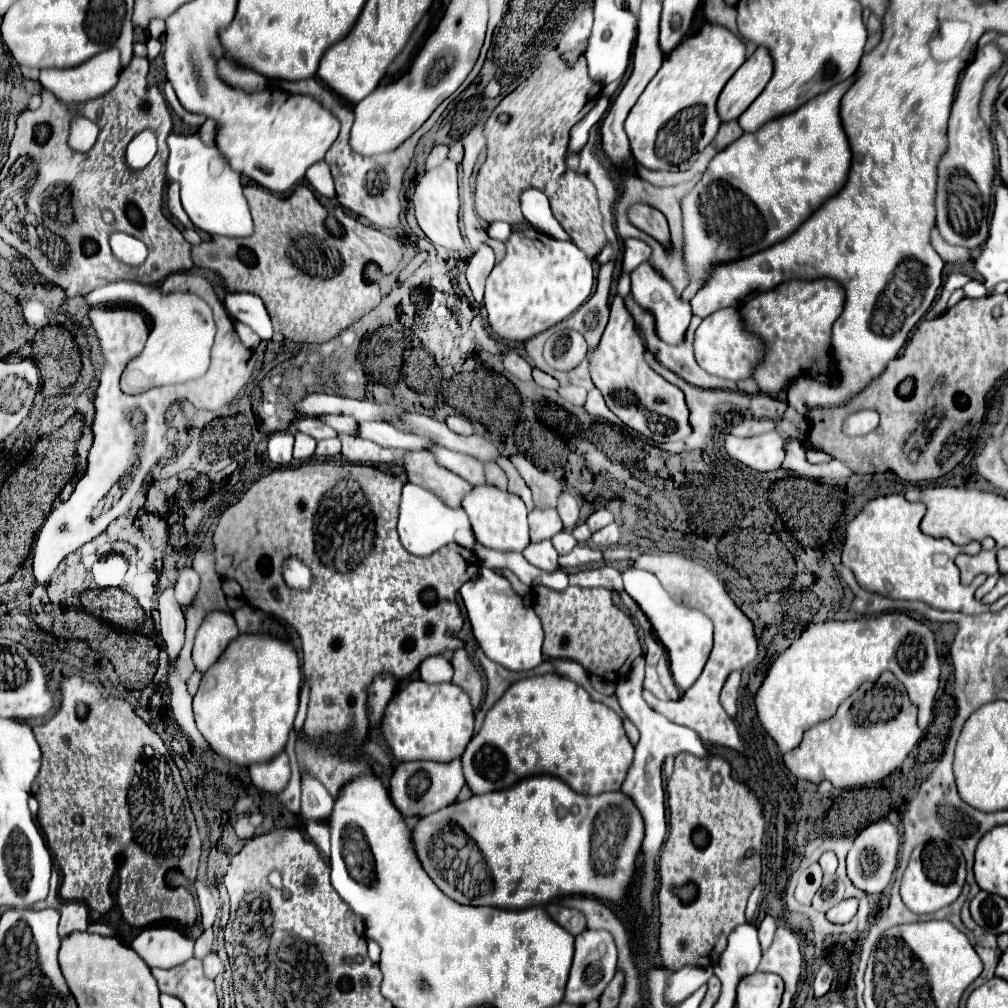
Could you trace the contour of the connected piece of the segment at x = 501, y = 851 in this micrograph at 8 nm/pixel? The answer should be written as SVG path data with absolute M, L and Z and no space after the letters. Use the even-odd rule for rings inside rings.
M538 774L538 776L530 776L530 778L524 778L520 780L518 784L506 788L506 790L498 790L498 792L488 792L488 794L482 794L482 796L470 796L468 800L464 802L454 802L430 816L424 816L418 820L418 824L412 828L412 846L416 850L416 856L422 864L426 864L426 874L428 876L434 876L434 860L428 858L428 848L430 848L430 836L434 836L434 832L438 832L438 828L442 828L442 824L446 822L458 822L462 824L462 830L470 836L471 840L477 844L480 848L481 855L487 864L488 871L494 876L494 888L490 888L490 894L482 898L480 904L486 904L486 906L496 906L496 908L530 908L530 906L540 906L540 904L546 904L550 902L552 898L556 896L572 896L572 894L592 894L596 898L602 898L602 900L612 900L612 902L624 902L624 894L626 894L626 888L634 876L634 868L636 868L636 858L638 858L638 852L640 852L640 846L642 846L642 838L644 838L644 822L642 822L642 816L638 812L638 808L632 804L630 798L626 798L622 792L606 792L606 794L600 794L600 796L582 796L582 794L576 794L574 790L568 788L568 784L564 784L560 778L556 776L548 776L548 774ZM550 788L556 788L556 790L562 790L562 796L558 792L554 792L556 796L550 796Z

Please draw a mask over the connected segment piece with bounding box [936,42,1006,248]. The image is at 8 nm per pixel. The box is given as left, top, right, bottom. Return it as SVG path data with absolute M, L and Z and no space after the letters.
M994 44L978 48L972 64L964 70L956 98L952 102L952 114L948 122L948 150L938 164L938 188L936 188L936 228L940 236L954 246L980 248L988 238L988 212L994 182L994 144L990 130L978 114L980 96L984 84L1004 66L1006 54Z

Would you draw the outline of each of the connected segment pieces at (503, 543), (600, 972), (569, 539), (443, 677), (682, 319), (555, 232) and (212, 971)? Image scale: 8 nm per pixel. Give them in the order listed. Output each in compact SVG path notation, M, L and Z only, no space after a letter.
M482 484L482 486L472 486L472 490L462 498L462 508L466 510L474 536L476 540L486 546L486 548L496 548L496 550L512 550L512 552L522 552L530 538L528 538L528 520L526 520L526 504L522 502L520 496L498 490L492 484Z
M586 930L576 936L576 952L574 952L574 964L570 970L570 978L566 984L566 994L562 1002L574 1004L574 1006L584 1006L590 1000L596 1000L602 996L604 988L610 984L610 980L616 974L616 962L618 962L618 952L614 938L606 930Z
M562 530L562 532L558 532L558 534L552 538L552 544L554 544L554 548L556 548L560 554L568 554L568 552L574 548L576 538L574 538L568 530Z
M428 656L418 670L424 670L424 680L426 682L450 682L452 680L452 664L442 656Z
M648 262L640 264L630 276L632 276L632 296L634 296L634 300L636 300L642 308L646 308L646 310L650 310L650 312L654 314L658 336L660 336L666 344L672 344L672 346L682 344L682 340L686 338L686 330L688 330L688 326L690 326L690 318L692 318L690 304L688 304L688 302L682 302L682 300L674 294L670 282L664 280Z
M526 190L522 196L522 214L524 218L540 232L546 232L558 240L570 240L570 236L562 230L558 220L552 216L548 198L540 190Z
M210 952L210 954L204 958L204 974L214 980L214 978L218 976L218 972L220 972L220 958L218 958L216 952Z

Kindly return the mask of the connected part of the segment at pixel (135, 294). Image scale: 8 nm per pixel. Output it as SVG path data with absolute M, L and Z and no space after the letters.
M112 282L102 288L92 290L86 296L88 306L98 304L116 304L116 302L130 302L140 306L152 318L152 334L144 350L126 366L122 374L122 390L126 394L142 394L150 388L182 384L188 380L202 378L210 366L210 348L214 340L214 320L210 306L190 292L172 292L162 294L160 288L142 286L138 282Z

